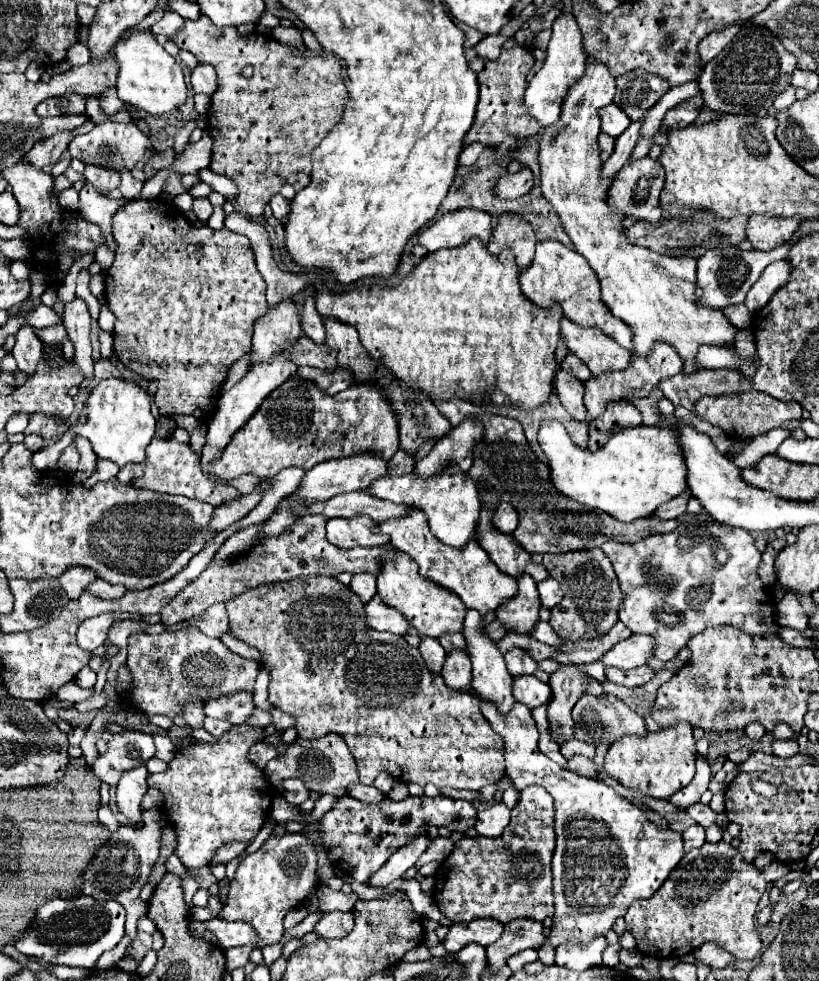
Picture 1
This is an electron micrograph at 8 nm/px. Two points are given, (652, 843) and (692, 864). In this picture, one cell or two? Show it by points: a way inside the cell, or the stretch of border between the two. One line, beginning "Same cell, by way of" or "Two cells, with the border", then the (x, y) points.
Two cells, with the border (624, 917), (628, 908), (636, 900), (652, 897), (660, 889), (660, 886), (668, 879), (672, 870), (684, 859), (685, 853)

